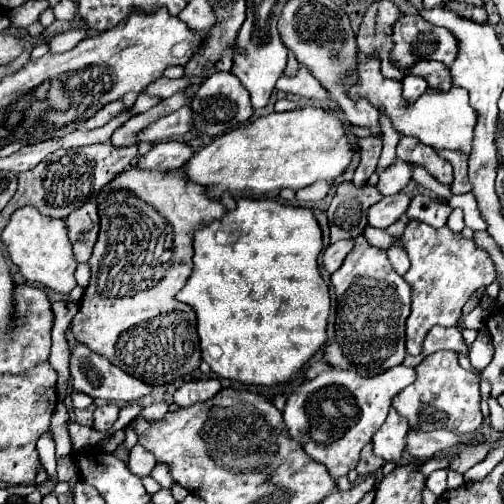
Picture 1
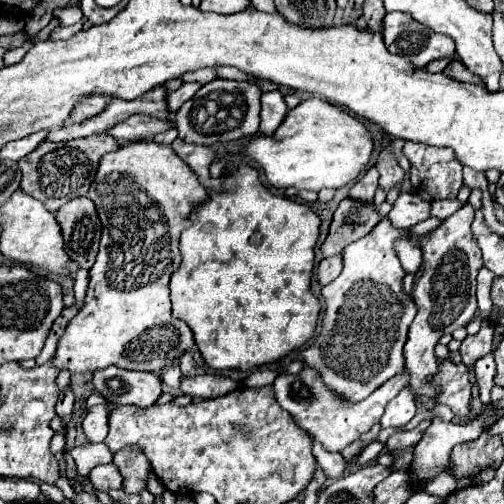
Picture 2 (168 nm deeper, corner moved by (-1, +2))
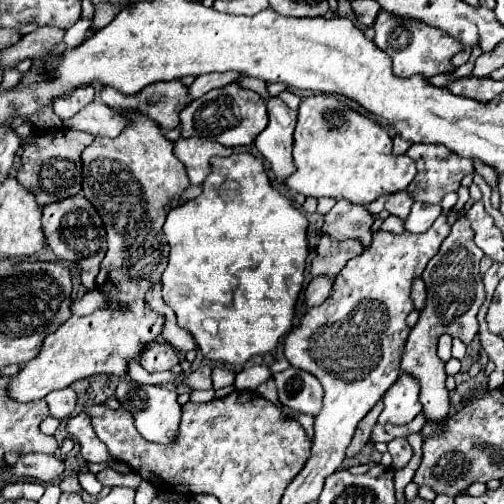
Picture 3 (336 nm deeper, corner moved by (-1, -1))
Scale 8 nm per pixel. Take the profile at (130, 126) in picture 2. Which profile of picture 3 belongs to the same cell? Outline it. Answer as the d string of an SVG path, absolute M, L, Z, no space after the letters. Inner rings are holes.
M93 101L87 105L87 109L81 109L75 117L65 119L67 129L77 129L91 133L95 137L117 137L129 123L129 117L125 113L113 111L111 107Z

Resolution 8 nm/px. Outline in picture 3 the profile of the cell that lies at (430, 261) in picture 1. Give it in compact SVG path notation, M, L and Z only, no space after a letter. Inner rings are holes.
M463 215L445 237L439 253L427 263L423 271L423 281L427 287L425 309L419 315L417 325L411 329L409 339L405 343L401 369L419 381L419 401L423 405L423 413L427 421L443 423L449 415L449 391L445 387L445 363L437 357L437 339L441 333L449 333L453 338L459 338L466 345L472 343L479 323L477 311L485 301L485 289L479 275L479 261L483 259L483 251L473 241L471 221Z

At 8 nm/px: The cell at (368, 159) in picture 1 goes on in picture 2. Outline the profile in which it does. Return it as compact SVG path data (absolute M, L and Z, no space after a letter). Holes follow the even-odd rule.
M371 168L361 180L355 182L355 186L351 186L349 190L349 198L359 200L359 202L373 202L375 190L377 190L377 180L379 180L379 172L375 168Z

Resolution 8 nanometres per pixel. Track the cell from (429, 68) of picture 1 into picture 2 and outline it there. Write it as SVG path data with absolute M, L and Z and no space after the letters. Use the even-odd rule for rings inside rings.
M459 60L447 64L447 68L443 70L443 74L449 76L449 78L455 78L455 80L459 80L459 82L471 82L471 84L481 84L481 86L483 86L483 80L481 80L477 74L469 72Z

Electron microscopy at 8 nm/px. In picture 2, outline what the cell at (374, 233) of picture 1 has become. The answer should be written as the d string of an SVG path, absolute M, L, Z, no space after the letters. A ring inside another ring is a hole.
M399 240L395 244L397 252L399 252L399 258L401 258L401 264L403 264L403 270L407 274L415 274L423 262L423 256L421 256L421 250L417 246L413 246L409 240Z

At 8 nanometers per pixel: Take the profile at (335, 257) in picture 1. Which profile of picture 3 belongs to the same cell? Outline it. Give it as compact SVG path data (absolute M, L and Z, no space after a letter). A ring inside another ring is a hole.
M313 277L305 289L305 303L307 307L315 307L319 303L323 303L333 287L333 279L331 277Z

